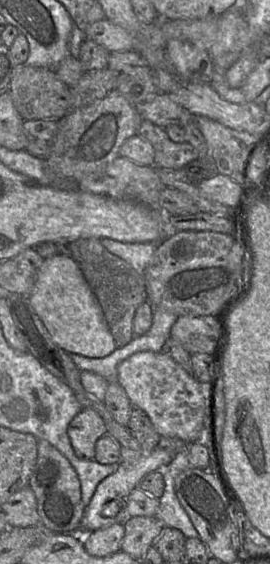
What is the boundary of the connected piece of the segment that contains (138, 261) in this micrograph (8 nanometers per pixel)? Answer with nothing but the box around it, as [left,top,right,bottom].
[103,238,159,278]

